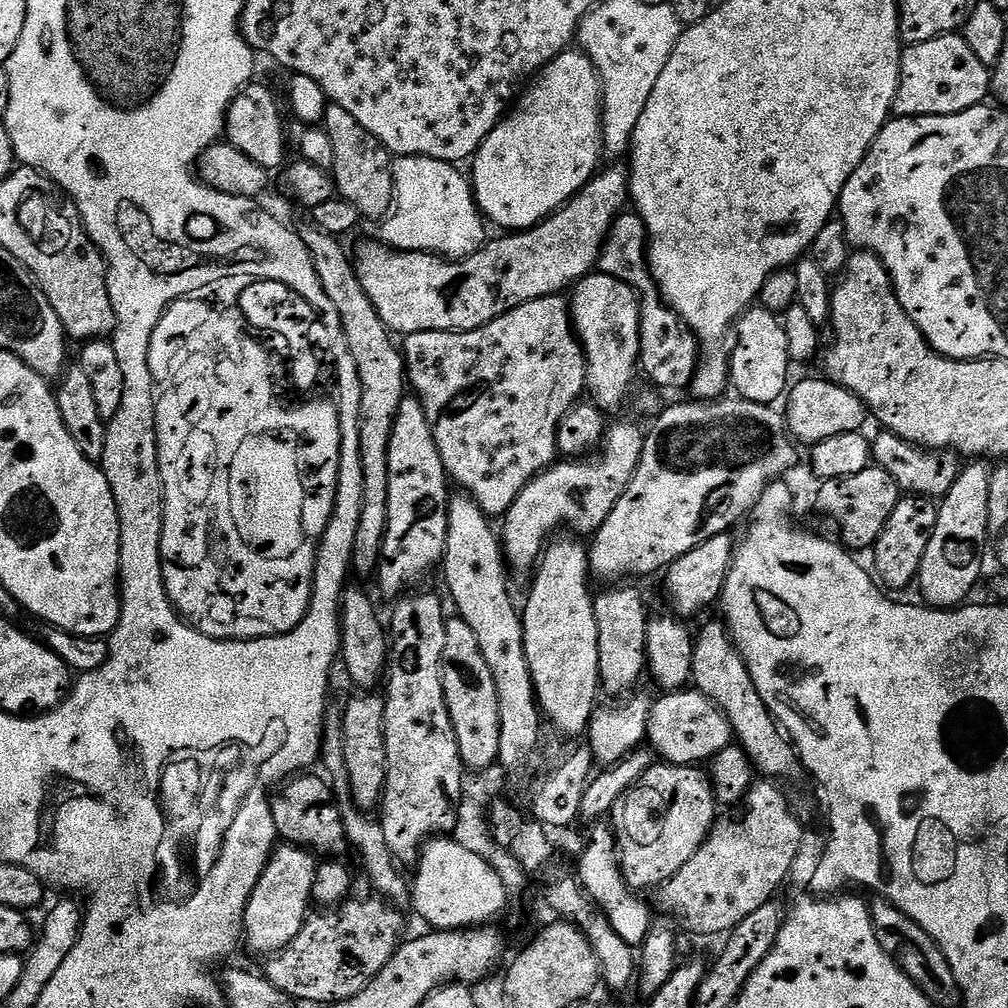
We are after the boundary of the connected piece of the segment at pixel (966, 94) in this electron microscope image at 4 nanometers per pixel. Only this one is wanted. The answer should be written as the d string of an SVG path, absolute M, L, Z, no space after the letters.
M963 35L939 36L930 42L903 49L900 58L900 89L894 112L897 117L953 116L985 103L990 96L990 69L966 46Z

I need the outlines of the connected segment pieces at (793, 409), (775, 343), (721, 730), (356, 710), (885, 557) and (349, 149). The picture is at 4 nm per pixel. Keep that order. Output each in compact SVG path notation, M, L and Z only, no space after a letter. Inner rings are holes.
M827 378L819 379L800 380L797 384L795 381L786 392L788 435L793 441L801 445L804 443L805 446L817 444L826 438L834 438L834 434L850 434L861 431L865 427L863 424L864 416L866 420L866 409L863 402L849 388L833 384Z
M753 306L736 321L734 336L735 332L736 345L732 348L732 356L727 357L728 375L731 387L736 387L735 395L742 400L775 405L776 399L785 395L790 384L786 330L781 317L765 308Z
M677 690L664 692L650 710L647 743L661 761L670 764L700 766L711 761L723 748L733 743L734 733L720 709L700 692ZM660 755L660 756L659 756ZM705 760L705 762L703 761Z
M376 694L353 695L347 701L348 705L343 705L342 715L344 718L344 761L348 771L348 785L352 791L352 803L358 808L372 810L379 805L384 796L386 786L386 738L384 737L384 701L385 697L372 696Z
M901 495L898 506L894 506L894 514L886 518L886 526L882 526L882 534L878 534L874 545L874 572L885 589L908 588L911 584L913 587L914 581L920 575L920 563L922 554L926 554L926 542L930 542L930 534L936 525L937 511L937 505L929 497Z
M329 103L322 127L334 146L334 166L330 171L339 199L350 202L350 206L354 206L354 210L358 210L365 221L383 221L392 211L394 194L393 157L388 149L378 142L378 138L374 138L374 134L370 134L370 130L366 130L366 126L358 122L358 118L354 118L354 114L342 110L342 106L337 104Z

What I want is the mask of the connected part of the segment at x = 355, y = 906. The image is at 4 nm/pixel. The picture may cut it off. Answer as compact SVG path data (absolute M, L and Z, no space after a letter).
M348 898L339 906L333 907L331 910L324 910L321 916L316 914L309 915L308 921L302 926L302 930L298 934L298 938L294 938L294 942L290 942L290 946L286 946L281 952L277 952L275 956L267 961L268 969L266 975L270 983L278 986L278 990L282 990L287 996L291 996L297 1002L309 1000L312 1004L328 1004L328 1006L335 1006L338 1002L342 1002L346 998L354 998L354 994L358 994L362 990L366 990L366 986L373 978L382 970L382 966L386 966L386 962L390 962L390 958L396 952L397 948L402 943L402 935L400 931L404 928L404 922L396 912L397 909L393 907L389 901L383 898L372 898L376 900L352 900Z

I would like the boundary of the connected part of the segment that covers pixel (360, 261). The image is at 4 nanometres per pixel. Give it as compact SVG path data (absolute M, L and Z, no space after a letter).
M608 168L596 175L577 192L559 212L553 212L542 224L527 230L504 234L501 240L489 239L483 248L464 260L449 260L432 252L398 252L379 239L368 240L354 252L354 265L362 289L373 303L378 318L396 334L409 332L469 332L486 326L494 318L518 305L543 296L555 296L571 289L600 263L600 250L617 216L629 203L628 178L623 171Z

